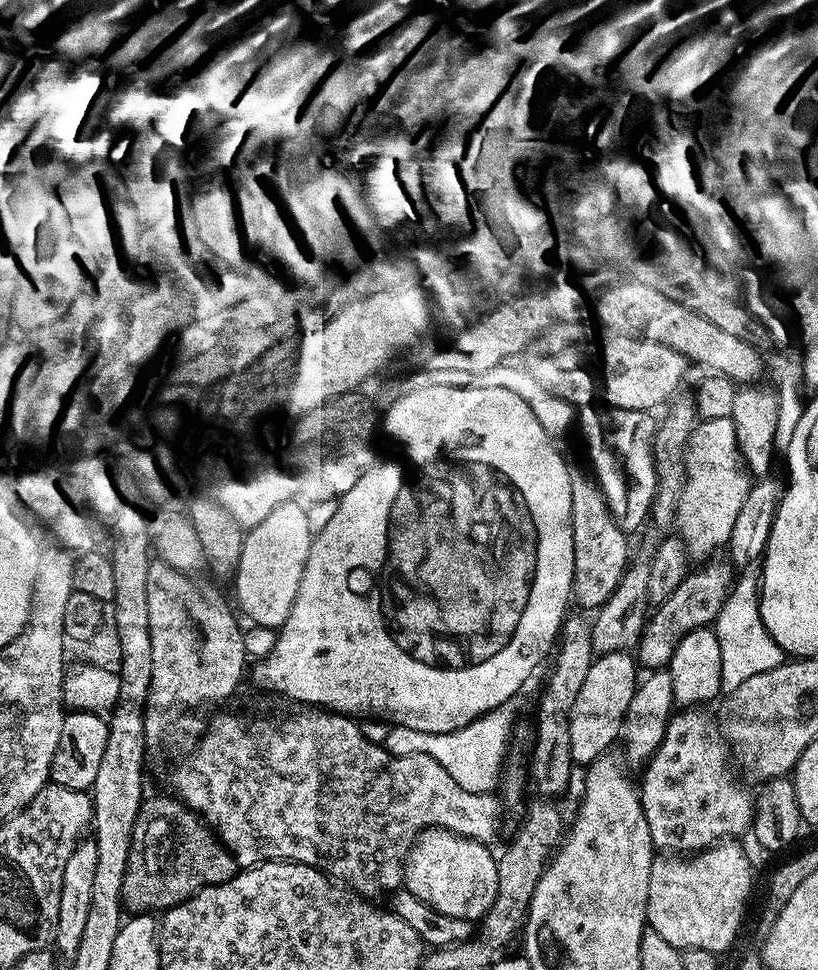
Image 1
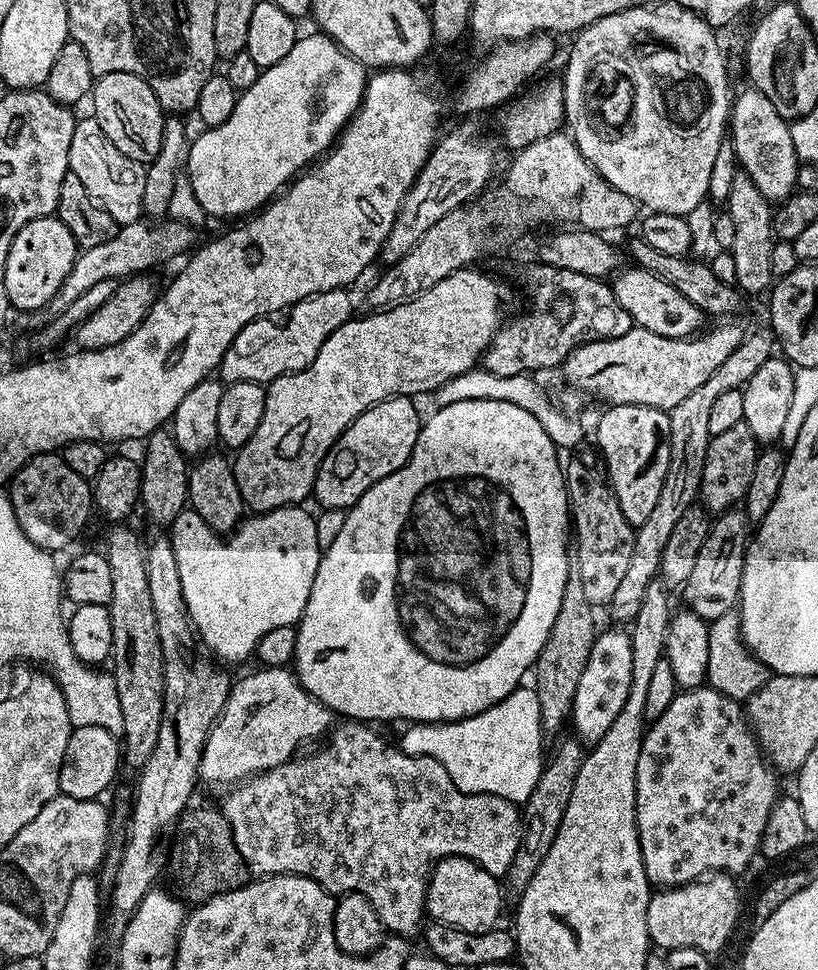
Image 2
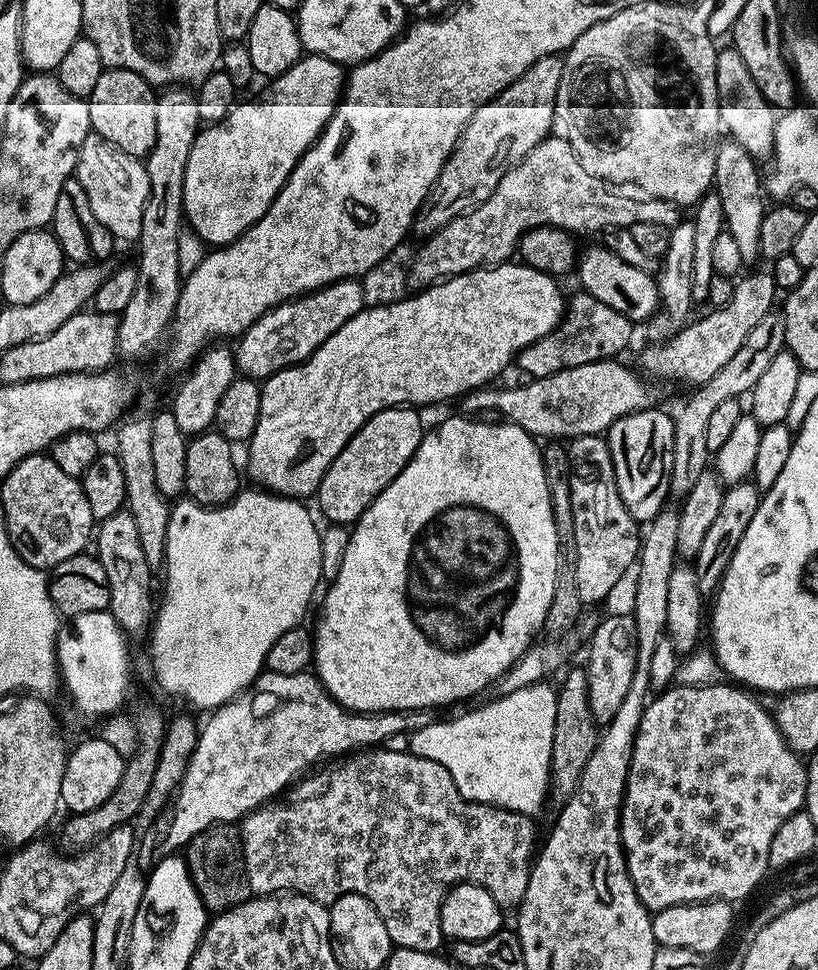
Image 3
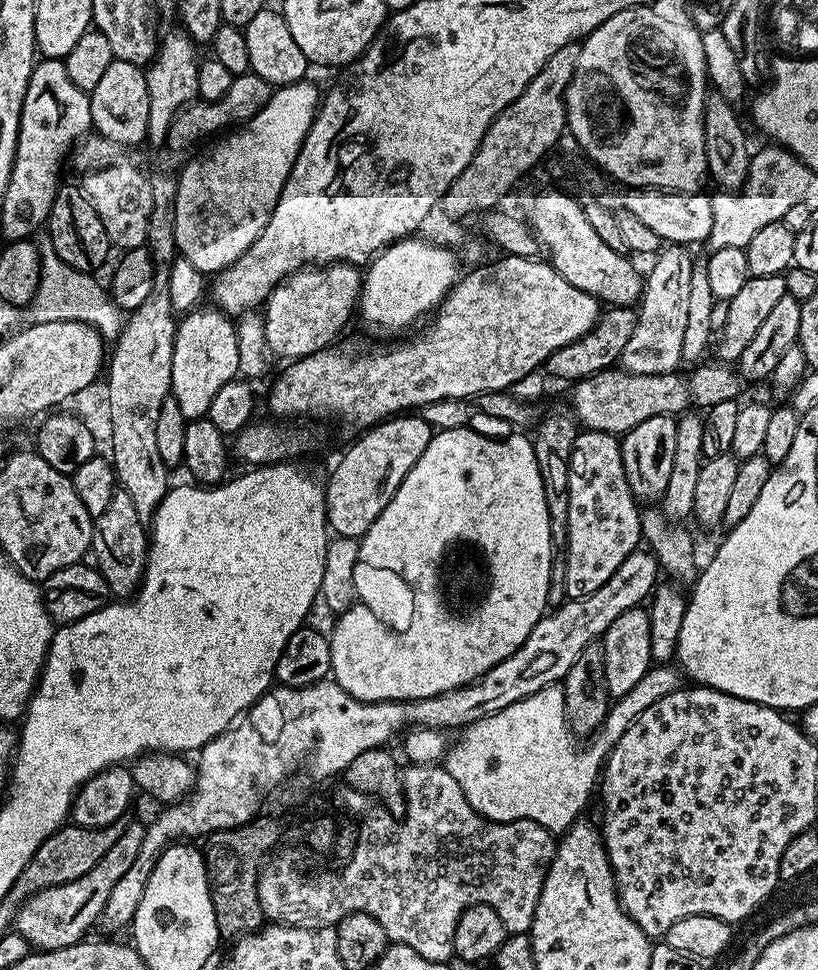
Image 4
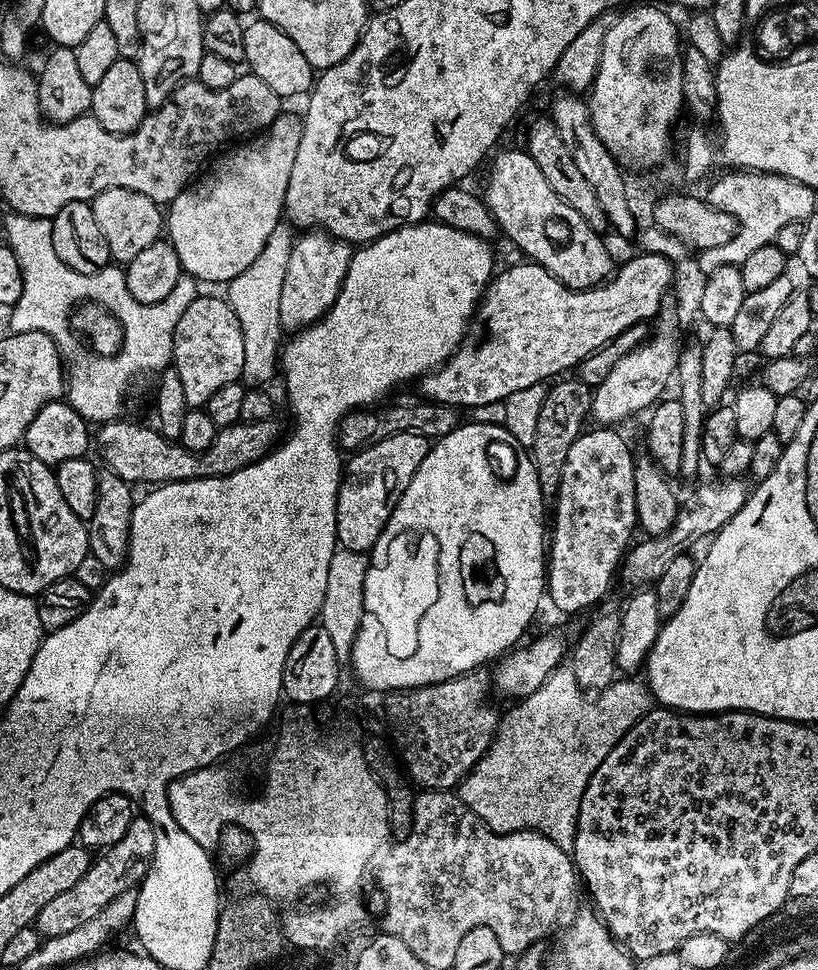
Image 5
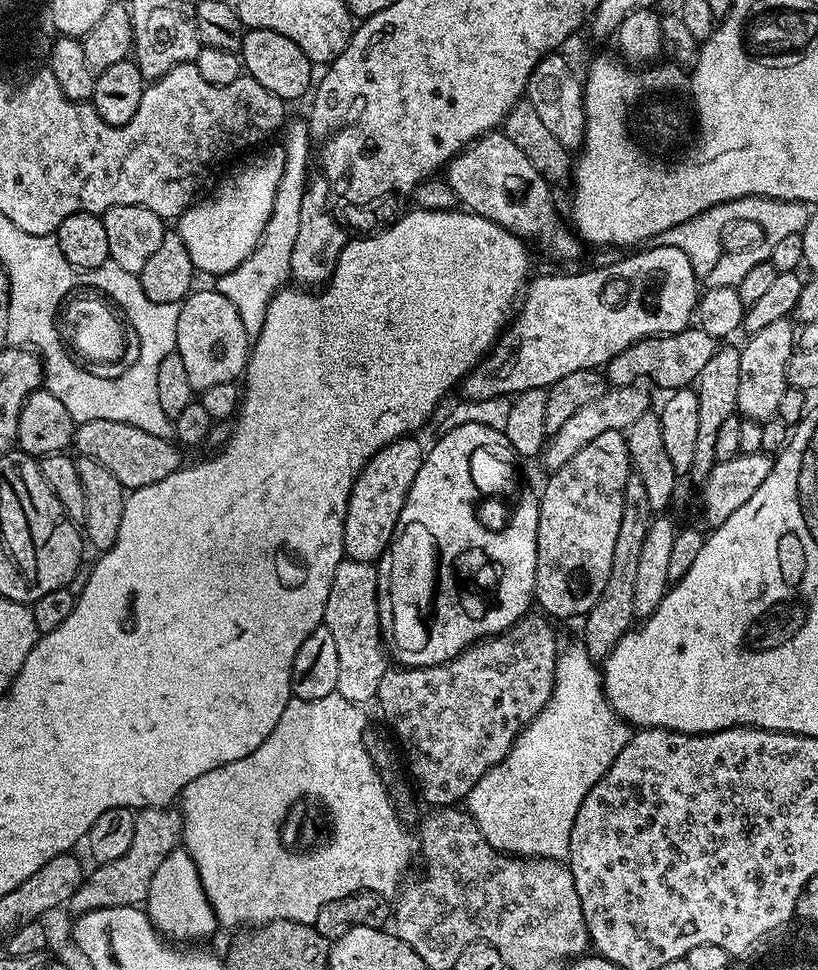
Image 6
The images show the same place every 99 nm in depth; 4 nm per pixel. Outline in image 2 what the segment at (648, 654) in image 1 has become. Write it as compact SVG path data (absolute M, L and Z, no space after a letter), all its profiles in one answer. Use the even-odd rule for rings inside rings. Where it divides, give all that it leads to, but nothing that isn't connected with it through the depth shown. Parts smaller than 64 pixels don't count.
M739 507L719 513L709 523L706 542L702 542L702 551L698 553L695 565L680 589L683 605L701 619L711 622L733 611L739 601L744 555L750 543L750 521Z

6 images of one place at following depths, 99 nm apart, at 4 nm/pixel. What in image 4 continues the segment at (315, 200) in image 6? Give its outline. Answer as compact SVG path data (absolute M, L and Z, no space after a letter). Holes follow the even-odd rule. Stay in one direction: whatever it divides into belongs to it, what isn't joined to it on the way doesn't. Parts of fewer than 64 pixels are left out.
M354 264L305 266L291 272L276 285L262 308L269 353L285 356L285 361L291 362L329 347L357 315L363 287L361 269Z

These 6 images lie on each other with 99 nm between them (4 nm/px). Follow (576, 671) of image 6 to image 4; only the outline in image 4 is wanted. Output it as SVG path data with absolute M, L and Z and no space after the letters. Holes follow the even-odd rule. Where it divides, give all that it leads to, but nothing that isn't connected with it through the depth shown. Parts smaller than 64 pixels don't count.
M653 666L642 679L631 688L626 695L619 697L609 707L605 720L587 742L578 742L568 728L567 718L563 710L563 690L559 683L545 686L537 693L498 710L481 720L469 724L456 740L456 745L449 747L446 752L446 767L448 773L462 786L462 794L466 794L466 802L478 810L488 820L498 822L514 822L515 820L529 820L538 822L550 833L563 834L569 826L581 819L584 807L588 799L593 799L598 788L598 781L604 767L604 761L608 753L626 734L626 730L642 714L642 710L654 706L658 698L666 698L666 694L674 694L682 686L682 673L676 666Z

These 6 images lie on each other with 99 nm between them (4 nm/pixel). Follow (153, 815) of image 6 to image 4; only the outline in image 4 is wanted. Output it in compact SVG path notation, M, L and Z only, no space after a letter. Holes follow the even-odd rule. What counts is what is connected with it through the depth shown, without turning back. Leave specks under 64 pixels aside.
M125 823L119 829L118 842L110 846L102 862L98 862L98 866L94 866L90 874L82 874L82 878L74 882L66 882L62 886L39 889L31 893L17 908L14 921L15 931L20 932L22 938L26 938L33 949L45 952L76 944L79 940L85 939L87 932L84 931L91 924L95 925L99 921L102 910L106 906L106 898L110 898L110 890L114 890L118 878L122 878L122 874L130 870L134 858L138 858L138 854L146 848L145 825L127 824Z

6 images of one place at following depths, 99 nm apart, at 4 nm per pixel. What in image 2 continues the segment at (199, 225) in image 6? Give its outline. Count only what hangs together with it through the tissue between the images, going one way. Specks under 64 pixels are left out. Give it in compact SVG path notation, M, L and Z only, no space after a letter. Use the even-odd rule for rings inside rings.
M301 35L294 50L290 50L282 62L263 69L259 78L245 92L237 95L234 110L222 126L204 128L201 136L189 143L186 178L205 217L217 216L220 220L227 216L244 218L267 205L297 173L307 169L333 147L348 121L356 115L356 109L364 99L364 65L359 64L349 52L340 49L328 36L315 35Z

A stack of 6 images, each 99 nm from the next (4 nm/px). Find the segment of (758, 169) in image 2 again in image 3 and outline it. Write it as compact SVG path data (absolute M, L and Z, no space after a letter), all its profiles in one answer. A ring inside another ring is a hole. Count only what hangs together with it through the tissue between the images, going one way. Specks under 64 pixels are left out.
M734 46L727 47L721 47L716 54L716 81L723 131L758 162L771 161L778 119L777 109L764 97L762 90L758 90L758 82L754 82L746 62L742 62L742 54L738 54Z

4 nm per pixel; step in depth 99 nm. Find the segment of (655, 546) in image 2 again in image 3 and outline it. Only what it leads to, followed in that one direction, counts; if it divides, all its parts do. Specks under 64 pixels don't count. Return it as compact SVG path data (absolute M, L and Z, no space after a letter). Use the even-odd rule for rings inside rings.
M773 310L766 314L766 318L758 321L758 326L746 334L746 342L742 342L742 347L710 378L710 382L699 385L696 392L684 404L684 409L680 413L675 413L674 419L674 462L672 463L672 481L670 482L670 493L673 497L683 498L690 494L694 482L702 478L702 474L709 467L710 453L706 446L706 429L708 420L712 417L713 411L721 402L740 400L751 393L758 378L768 369L770 362L778 356L779 352L786 348L784 339L786 338L786 322L784 313L780 310Z

